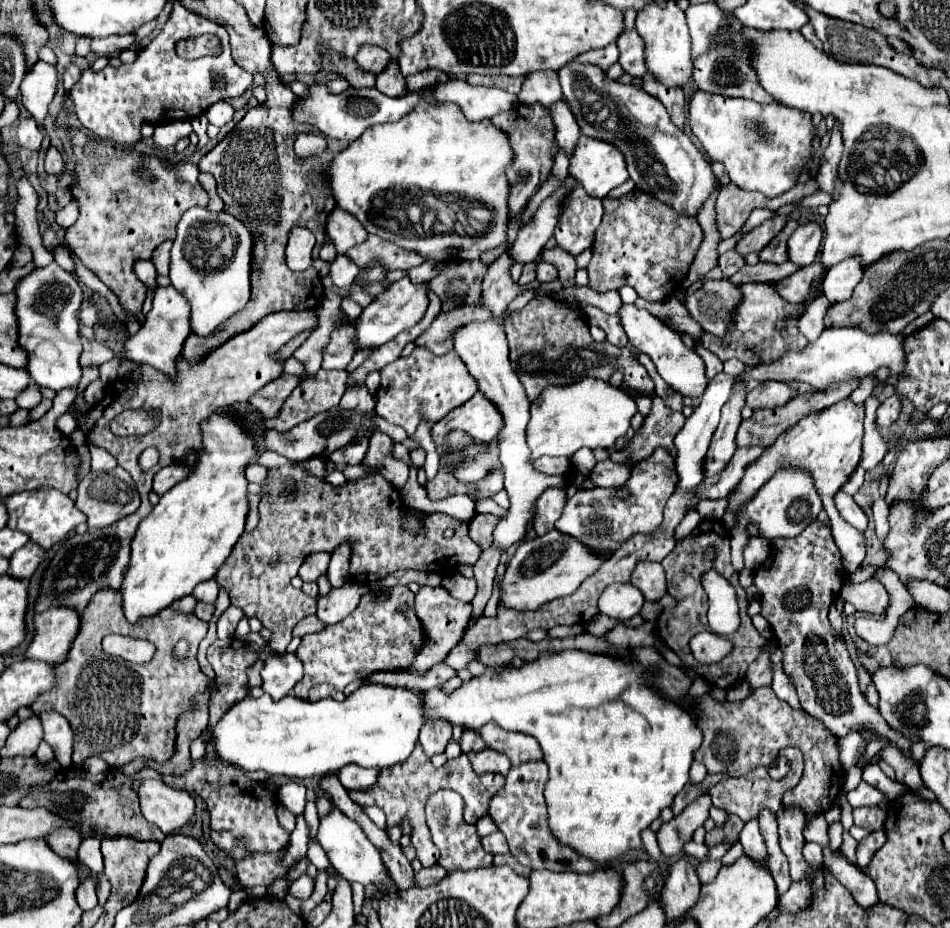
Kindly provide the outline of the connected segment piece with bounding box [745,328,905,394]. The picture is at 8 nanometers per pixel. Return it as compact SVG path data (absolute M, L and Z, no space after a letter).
M831 328L823 330L823 334L815 340L809 342L805 350L799 352L785 352L779 360L759 364L755 368L747 370L747 392L751 392L755 386L769 382L769 380L779 380L779 382L805 382L813 386L817 392L827 390L829 386L837 382L847 382L847 380L863 380L865 376L873 374L877 368L887 366L891 368L891 378L889 384L895 382L895 378L901 374L905 366L905 356L903 356L903 336L899 334L887 334L887 332L877 332L877 334L867 334L857 328Z

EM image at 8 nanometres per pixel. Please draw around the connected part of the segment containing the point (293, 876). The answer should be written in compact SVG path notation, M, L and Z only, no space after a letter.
M305 857L289 869L288 887L287 887L287 890L286 890L286 895L289 894L289 887L291 885L291 883L294 880L296 880L297 878L299 878L301 875L305 874L309 863L310 863L310 860L307 857Z

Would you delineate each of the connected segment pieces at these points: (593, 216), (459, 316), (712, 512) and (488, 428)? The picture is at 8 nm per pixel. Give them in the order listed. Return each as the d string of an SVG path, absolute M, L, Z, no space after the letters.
M575 186L561 204L559 224L553 232L557 246L571 256L579 256L583 250L591 248L595 230L601 224L601 210L603 204L599 198L591 198L581 186Z
M483 304L473 306L459 306L451 310L449 314L437 314L433 324L415 340L415 346L429 348L433 354L441 356L453 350L453 334L459 326L465 326L467 322L475 320L489 320L491 312Z
M719 499L719 500L702 500L697 505L697 511L701 515L701 519L714 519L720 520L726 510L727 507L727 499Z
M477 392L463 406L451 410L451 414L447 414L443 420L433 424L431 436L437 448L443 448L443 438L451 430L461 430L475 442L483 444L483 442L493 442L501 426L503 420L497 408L481 392Z

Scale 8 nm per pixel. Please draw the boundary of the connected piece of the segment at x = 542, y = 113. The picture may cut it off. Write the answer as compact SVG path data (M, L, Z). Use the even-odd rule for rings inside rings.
M525 104L517 106L515 110L493 116L491 122L507 134L511 150L515 154L513 164L507 168L507 182L511 182L511 194L507 204L509 204L509 218L513 218L527 206L529 198L539 190L539 186L547 178L549 168L553 166L559 148L555 142L555 126L549 112L543 106L525 106Z

